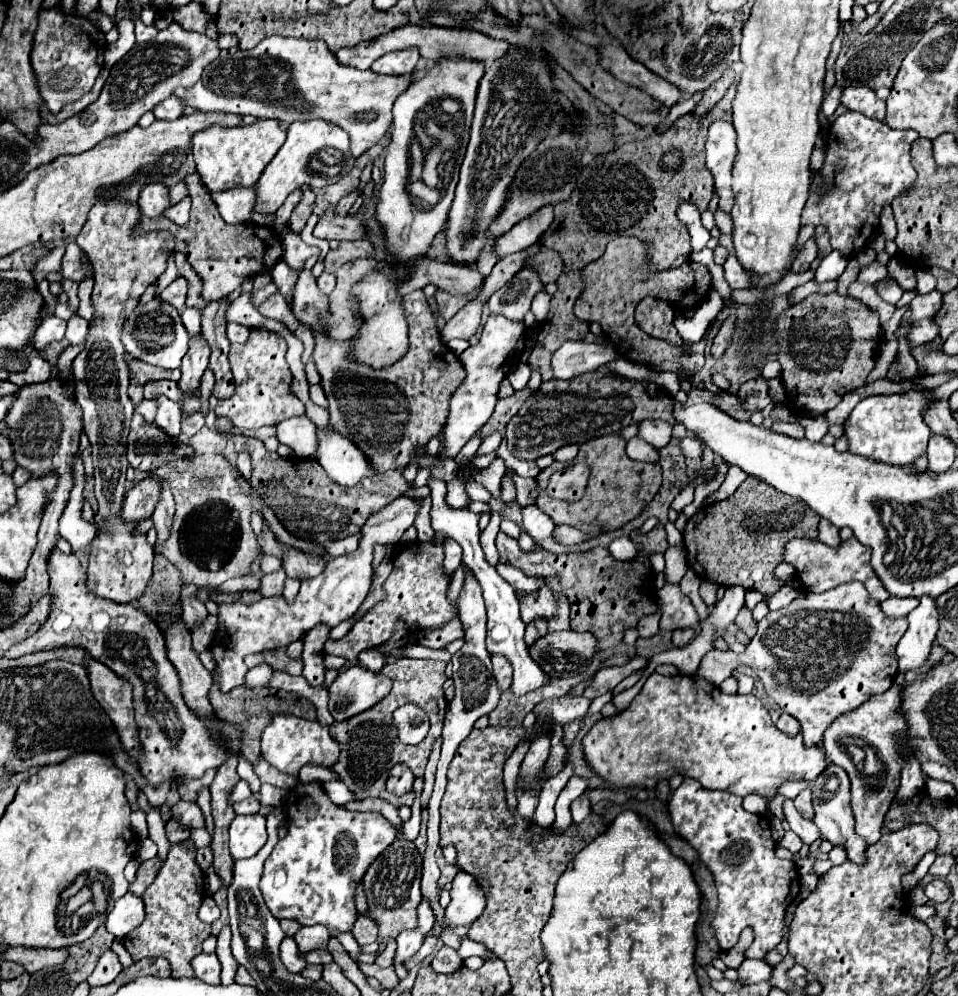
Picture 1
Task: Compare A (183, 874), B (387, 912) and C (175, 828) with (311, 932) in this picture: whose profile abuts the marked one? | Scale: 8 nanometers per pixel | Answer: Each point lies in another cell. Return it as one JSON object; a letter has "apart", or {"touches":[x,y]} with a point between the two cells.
{"A":"apart","B":"apart","C":"apart"}

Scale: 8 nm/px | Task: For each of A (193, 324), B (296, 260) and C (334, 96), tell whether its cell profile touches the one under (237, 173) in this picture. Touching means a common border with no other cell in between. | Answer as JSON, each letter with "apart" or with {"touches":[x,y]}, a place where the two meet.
{"A":"apart","B":"apart","C":{"touches":[269,118]}}

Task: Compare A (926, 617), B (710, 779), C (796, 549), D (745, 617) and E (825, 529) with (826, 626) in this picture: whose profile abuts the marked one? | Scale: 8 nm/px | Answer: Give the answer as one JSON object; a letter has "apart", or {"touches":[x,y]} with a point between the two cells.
{"A":{"touches":[898,642]},"B":{"touches":[805,743]},"C":{"touches":[845,583]},"D":{"touches":[756,631]},"E":"apart"}

